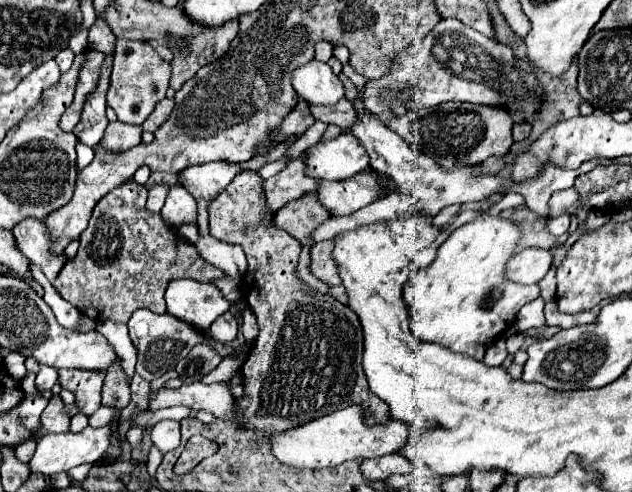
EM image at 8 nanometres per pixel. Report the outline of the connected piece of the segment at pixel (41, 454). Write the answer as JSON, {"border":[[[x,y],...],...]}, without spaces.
{"border":[[[107,424],[107,426],[101,426],[101,428],[87,426],[77,434],[69,430],[69,432],[63,432],[63,434],[43,436],[37,442],[37,450],[33,454],[33,460],[29,462],[29,468],[31,468],[31,472],[41,472],[45,476],[53,476],[53,474],[59,474],[59,472],[67,472],[69,468],[79,466],[83,462],[95,464],[107,452],[107,448],[111,444],[111,438],[113,438],[113,424]]]}

